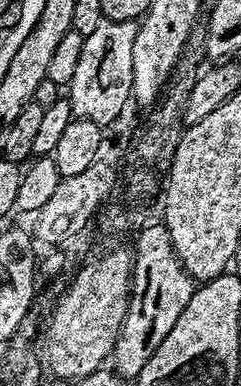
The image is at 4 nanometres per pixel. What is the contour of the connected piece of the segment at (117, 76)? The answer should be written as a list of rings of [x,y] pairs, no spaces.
[[[107,19],[86,37],[68,88],[70,110],[77,118],[105,125],[115,120],[124,103],[132,99],[132,41],[136,41],[137,32],[135,21]]]

